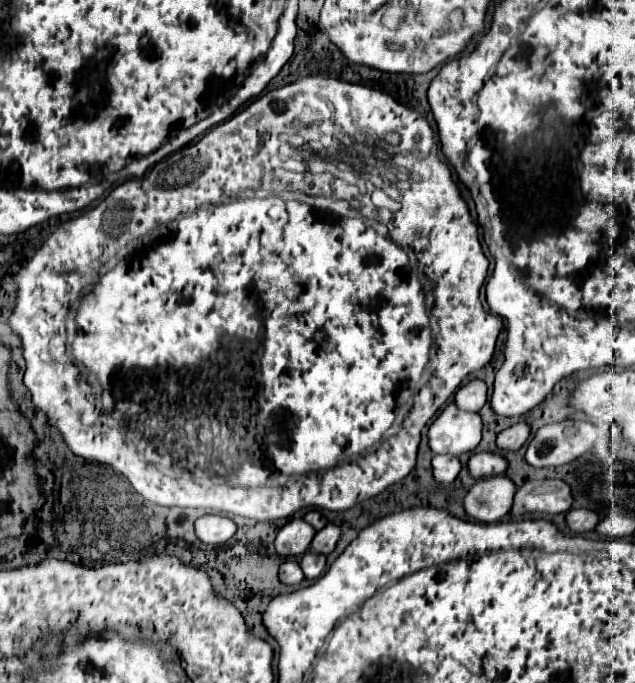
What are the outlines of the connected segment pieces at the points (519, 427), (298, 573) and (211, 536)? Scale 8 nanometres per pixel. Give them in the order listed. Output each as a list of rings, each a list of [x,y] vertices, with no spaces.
[[[516,423],[508,429],[504,429],[496,437],[496,445],[504,451],[518,451],[524,445],[524,441],[528,439],[528,435],[530,435],[530,427],[526,423]]]
[[[286,561],[280,565],[280,581],[284,585],[298,585],[304,579],[304,573],[296,561]]]
[[[204,515],[196,521],[196,537],[208,545],[226,543],[234,533],[236,523],[222,515]]]

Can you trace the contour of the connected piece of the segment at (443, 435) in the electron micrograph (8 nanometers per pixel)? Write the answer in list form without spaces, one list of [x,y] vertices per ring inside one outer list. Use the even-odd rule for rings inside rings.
[[[450,403],[438,419],[428,429],[428,445],[434,455],[452,455],[460,457],[462,453],[474,451],[480,443],[482,421],[478,413],[458,411],[454,403]]]

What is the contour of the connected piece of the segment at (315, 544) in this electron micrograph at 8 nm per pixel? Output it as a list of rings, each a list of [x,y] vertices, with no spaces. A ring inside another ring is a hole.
[[[326,525],[322,531],[318,531],[318,533],[314,535],[310,547],[312,547],[312,551],[316,551],[316,553],[328,555],[328,553],[334,551],[338,539],[340,539],[338,527],[336,527],[336,525]]]

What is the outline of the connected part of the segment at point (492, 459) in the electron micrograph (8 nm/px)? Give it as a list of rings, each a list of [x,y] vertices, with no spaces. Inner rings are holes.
[[[474,453],[468,461],[468,473],[474,479],[486,479],[502,475],[506,471],[506,461],[496,453]]]

